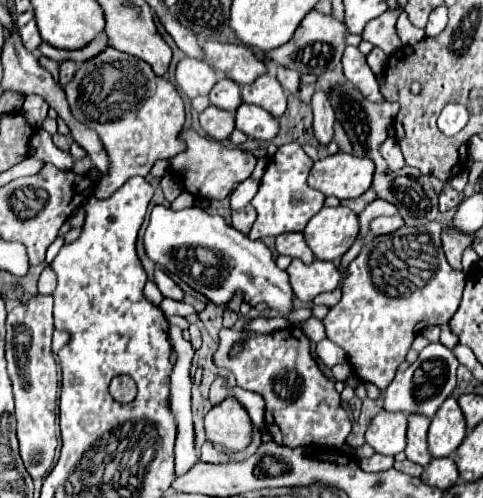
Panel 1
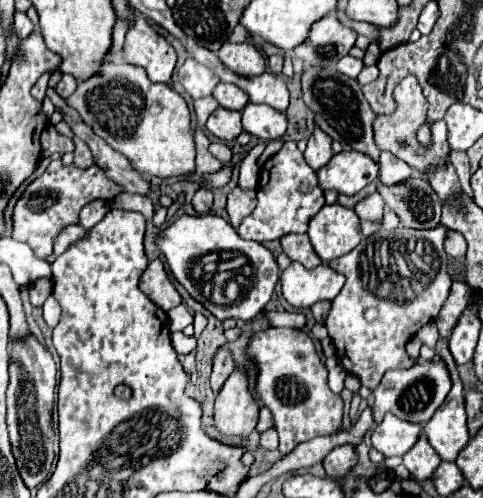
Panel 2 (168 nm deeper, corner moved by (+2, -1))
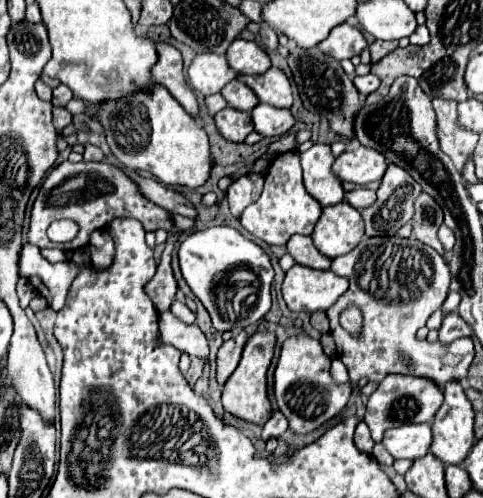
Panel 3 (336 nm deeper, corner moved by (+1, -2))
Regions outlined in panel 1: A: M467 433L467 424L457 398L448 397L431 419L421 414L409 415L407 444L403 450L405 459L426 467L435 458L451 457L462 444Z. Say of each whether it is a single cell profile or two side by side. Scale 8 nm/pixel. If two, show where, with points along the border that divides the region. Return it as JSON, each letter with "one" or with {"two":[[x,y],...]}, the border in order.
{"A":{"two":[[431,419],[426,433],[426,443],[432,459]]}}

